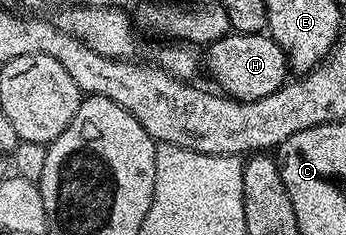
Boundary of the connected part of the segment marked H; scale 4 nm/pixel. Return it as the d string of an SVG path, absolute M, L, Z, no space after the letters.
M228 33L214 43L208 44L203 55L203 67L209 70L209 75L218 83L220 90L230 99L259 101L259 97L271 97L290 78L291 71L287 66L287 56L281 46L269 34L238 35Z

